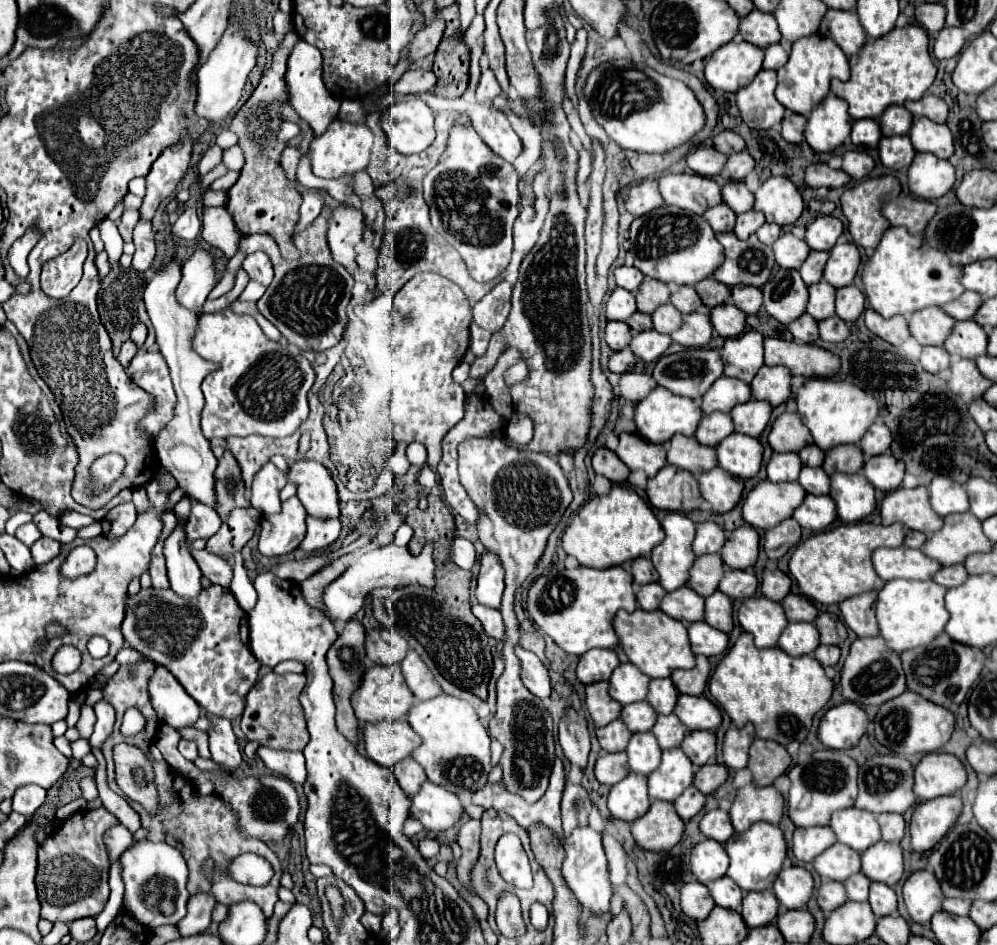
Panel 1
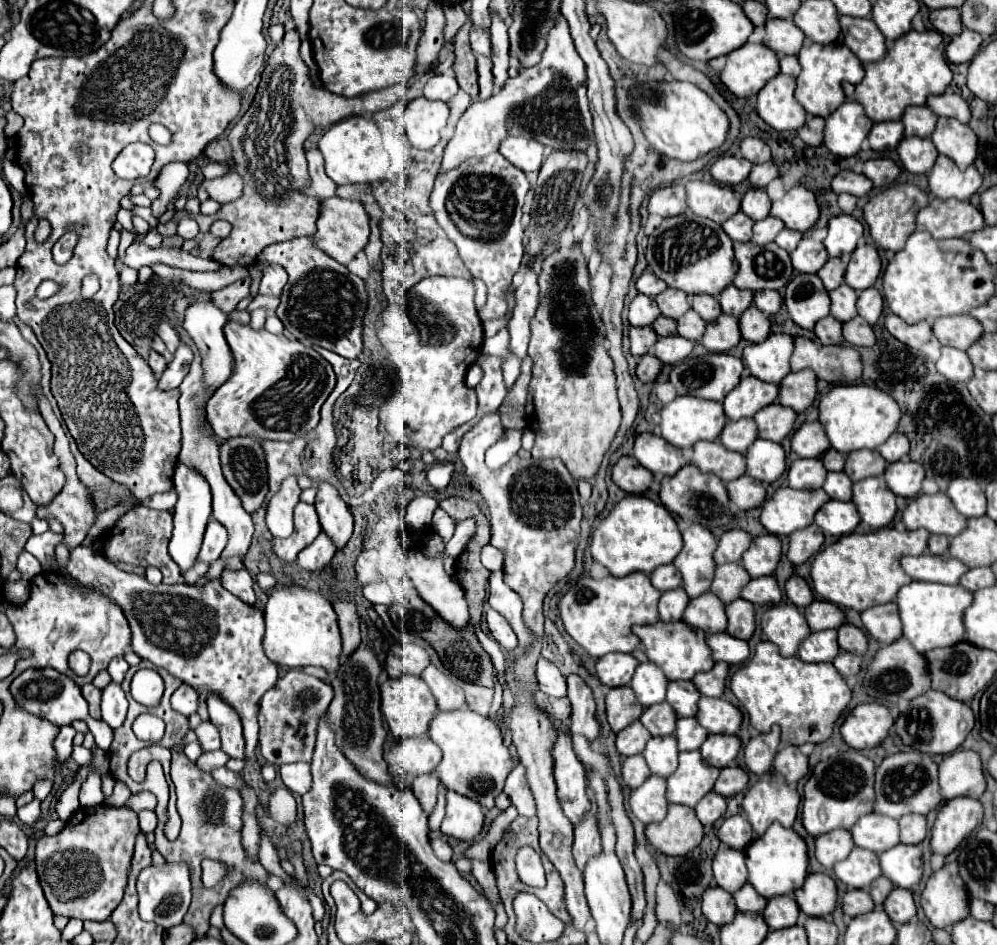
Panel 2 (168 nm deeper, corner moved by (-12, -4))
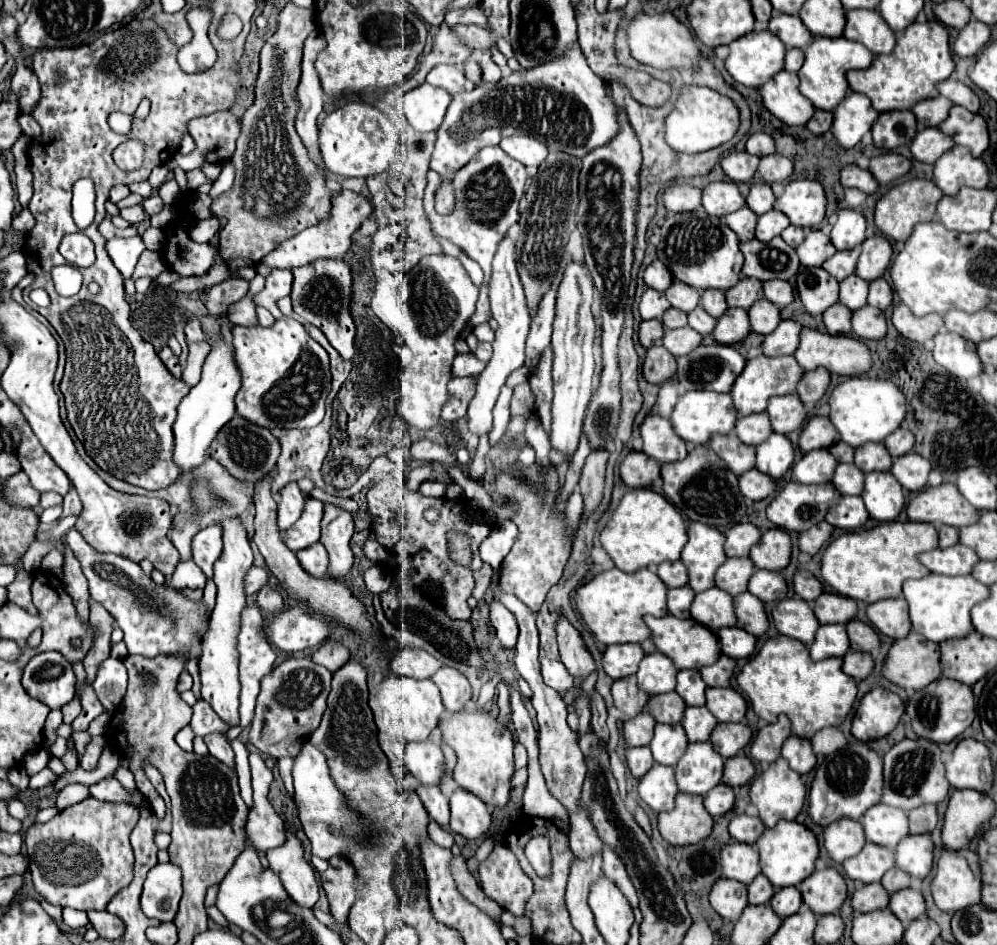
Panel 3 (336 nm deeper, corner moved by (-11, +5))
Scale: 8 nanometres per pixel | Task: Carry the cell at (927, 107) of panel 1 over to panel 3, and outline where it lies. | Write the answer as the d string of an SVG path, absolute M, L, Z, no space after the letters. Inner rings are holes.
M955 79L941 81L937 85L937 91L939 91L939 95L947 97L953 105L961 105L961 107L969 109L971 113L977 113L977 109L979 109L979 97L971 91L971 87L963 85L961 81L955 81Z

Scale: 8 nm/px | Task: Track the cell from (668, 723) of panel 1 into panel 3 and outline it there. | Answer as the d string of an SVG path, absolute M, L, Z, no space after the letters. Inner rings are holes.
M687 707L681 725L683 725L687 739L691 743L693 741L707 741L713 727L717 725L717 719L705 707Z

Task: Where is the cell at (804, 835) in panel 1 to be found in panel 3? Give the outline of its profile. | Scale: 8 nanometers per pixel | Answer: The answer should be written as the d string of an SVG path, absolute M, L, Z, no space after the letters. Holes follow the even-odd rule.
M839 819L823 829L825 849L829 857L837 863L843 863L847 857L853 857L865 845L865 835L859 821Z

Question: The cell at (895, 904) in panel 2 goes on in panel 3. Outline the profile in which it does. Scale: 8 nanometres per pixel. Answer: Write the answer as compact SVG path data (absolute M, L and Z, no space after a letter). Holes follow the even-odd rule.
M899 889L897 893L891 893L889 909L893 911L895 917L907 923L925 913L925 901L923 901L923 895L915 889Z

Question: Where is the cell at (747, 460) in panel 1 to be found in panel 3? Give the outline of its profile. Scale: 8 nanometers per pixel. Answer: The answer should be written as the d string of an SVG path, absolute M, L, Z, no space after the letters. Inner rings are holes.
M781 433L769 435L769 439L765 439L755 449L757 449L757 465L755 467L773 479L783 477L795 457L791 441Z

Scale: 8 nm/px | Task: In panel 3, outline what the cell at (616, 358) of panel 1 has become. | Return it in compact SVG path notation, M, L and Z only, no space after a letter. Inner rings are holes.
M653 345L647 349L647 357L643 361L641 371L649 383L661 385L677 371L677 361L663 345Z

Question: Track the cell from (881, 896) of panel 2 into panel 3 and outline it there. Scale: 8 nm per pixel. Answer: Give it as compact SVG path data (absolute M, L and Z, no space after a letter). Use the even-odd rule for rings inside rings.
M893 867L893 869L889 869L889 871L883 875L881 885L883 885L889 893L899 891L899 889L905 889L905 887L909 887L909 875Z

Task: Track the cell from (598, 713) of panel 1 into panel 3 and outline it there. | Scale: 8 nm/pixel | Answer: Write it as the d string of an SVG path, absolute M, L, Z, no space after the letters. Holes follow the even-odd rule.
M633 675L625 677L625 679L617 679L611 687L611 695L613 695L615 707L623 713L625 719L639 715L645 709L645 703L649 699L647 693L639 691L637 679Z

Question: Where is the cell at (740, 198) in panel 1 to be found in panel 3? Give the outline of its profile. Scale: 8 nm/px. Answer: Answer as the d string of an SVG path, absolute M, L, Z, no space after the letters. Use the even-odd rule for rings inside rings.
M759 181L751 185L751 191L747 195L747 205L751 211L755 211L757 215L763 215L773 209L773 201L775 201L775 195L767 183Z

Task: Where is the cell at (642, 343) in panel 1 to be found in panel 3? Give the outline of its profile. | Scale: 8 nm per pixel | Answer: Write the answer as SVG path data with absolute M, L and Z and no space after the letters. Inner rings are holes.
M681 327L681 329L665 329L661 343L673 357L681 357L699 347L701 339L703 337L691 327Z

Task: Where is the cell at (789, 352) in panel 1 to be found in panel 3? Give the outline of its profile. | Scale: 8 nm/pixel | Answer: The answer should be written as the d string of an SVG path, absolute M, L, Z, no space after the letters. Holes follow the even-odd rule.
M803 329L795 359L803 369L825 367L837 375L855 375L871 369L871 353L865 343L845 335L829 335Z

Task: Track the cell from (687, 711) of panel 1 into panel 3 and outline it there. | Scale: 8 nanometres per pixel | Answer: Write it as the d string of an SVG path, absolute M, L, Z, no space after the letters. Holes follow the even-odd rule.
M707 689L705 707L717 721L743 721L747 713L745 699L733 689Z

